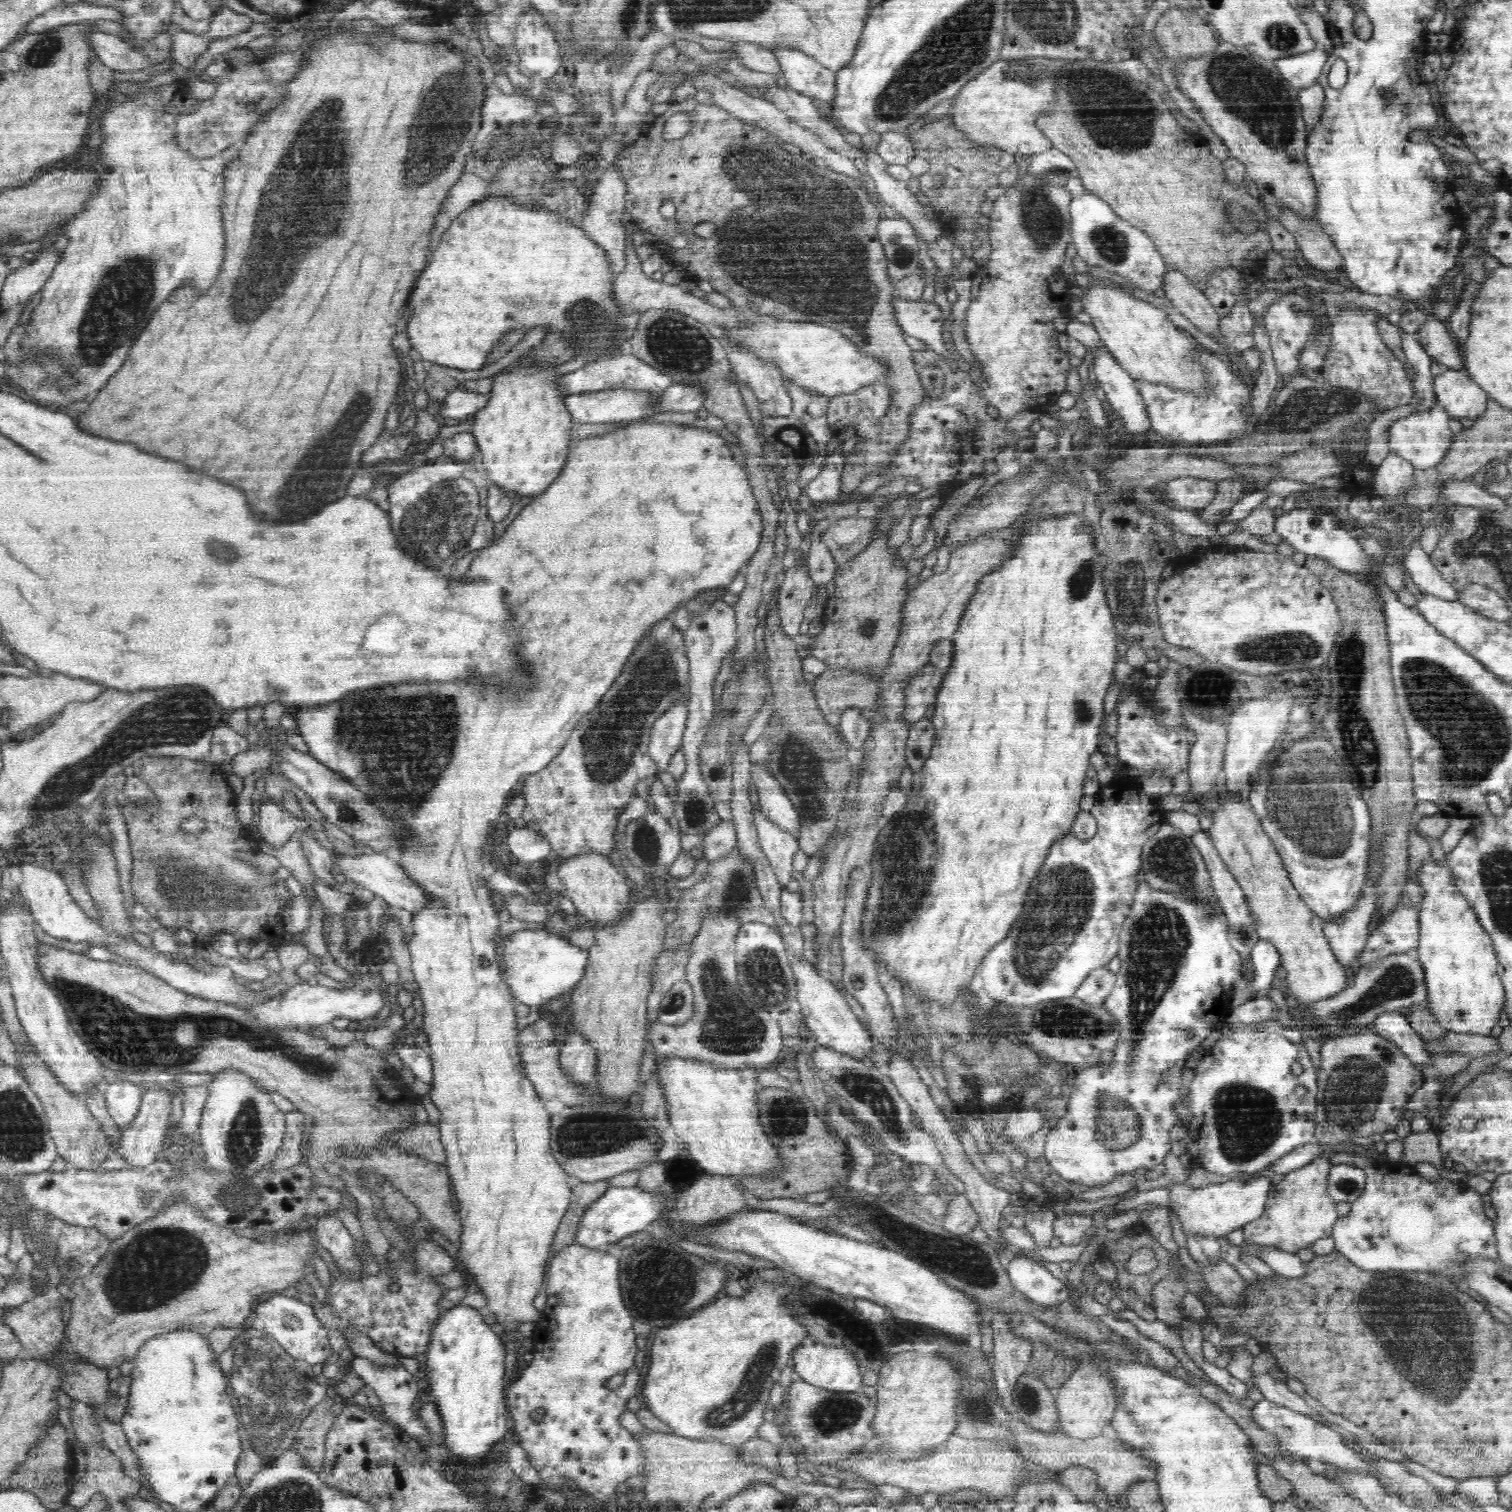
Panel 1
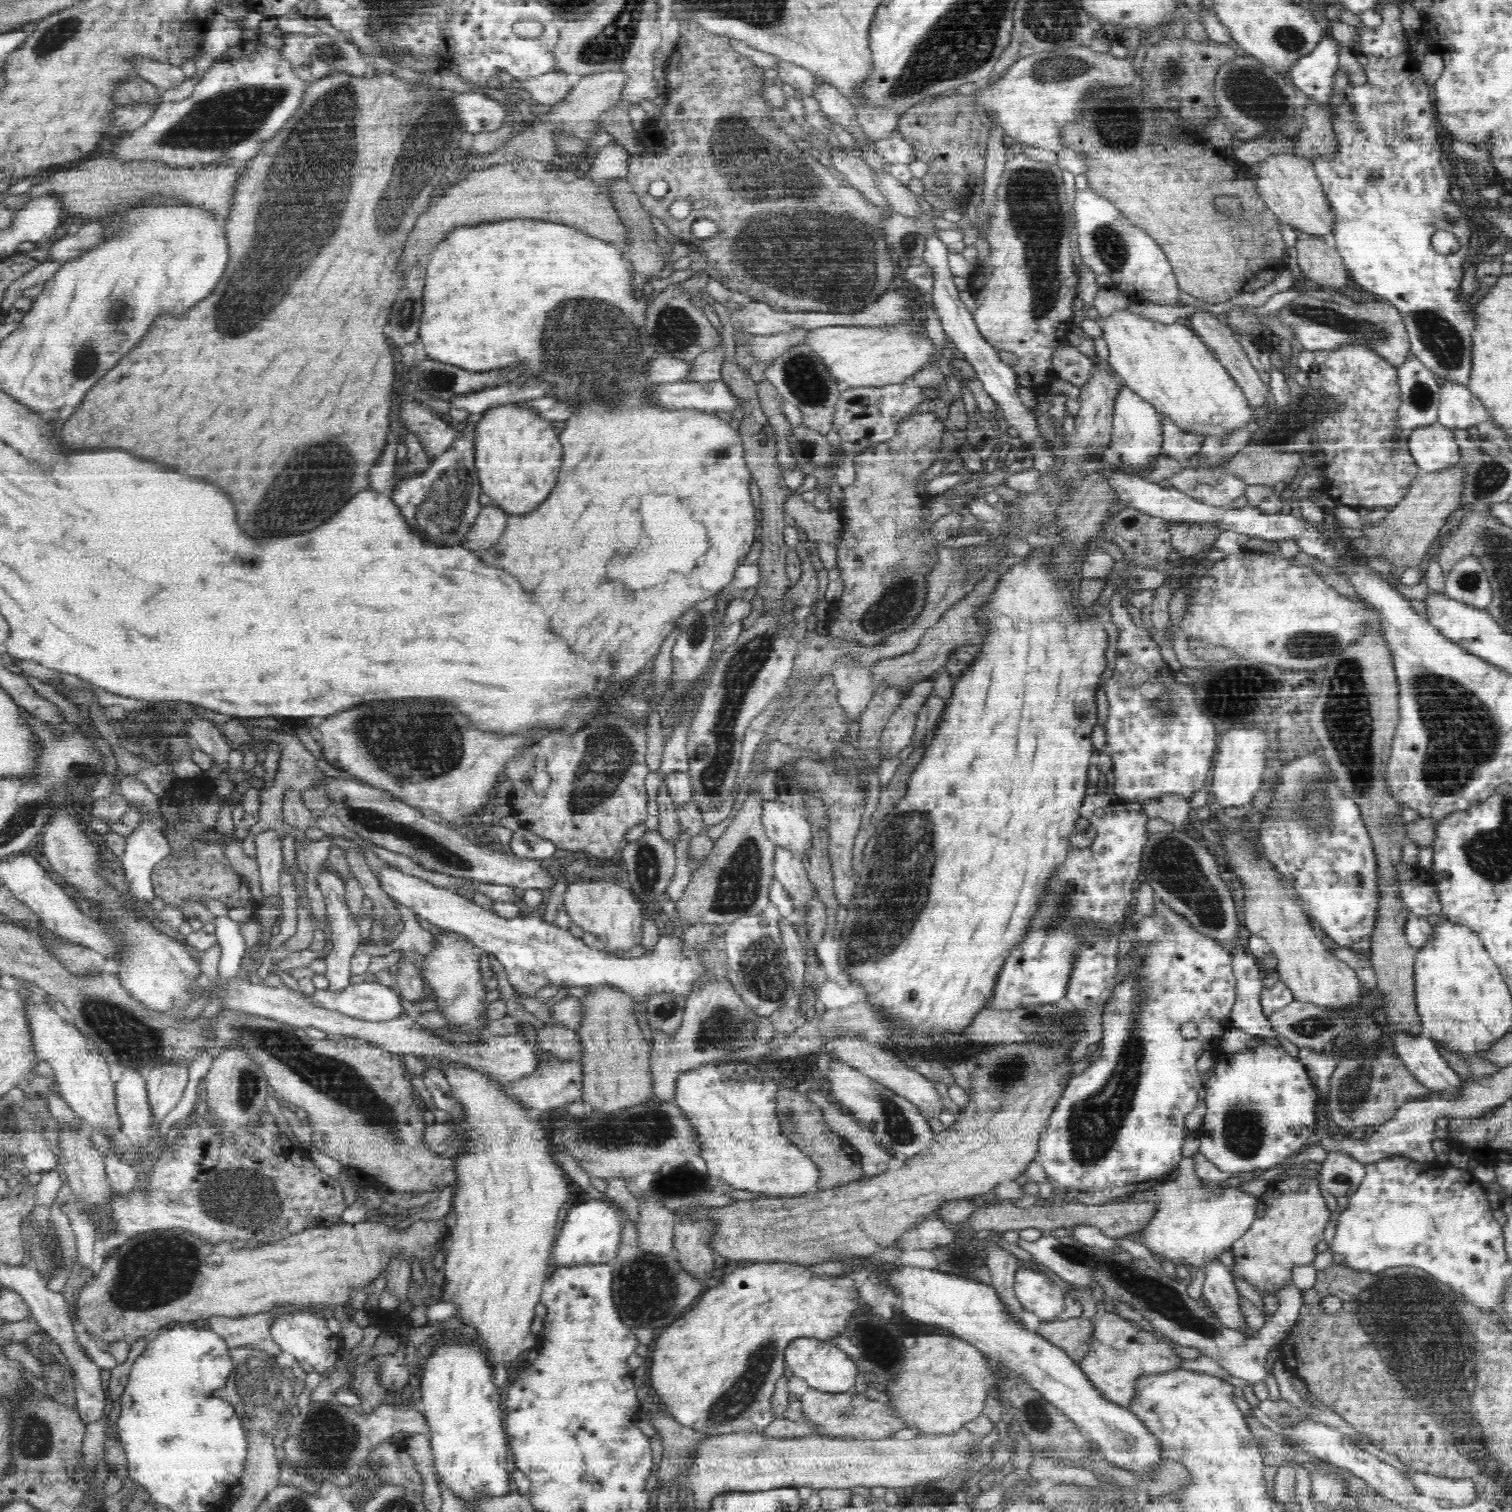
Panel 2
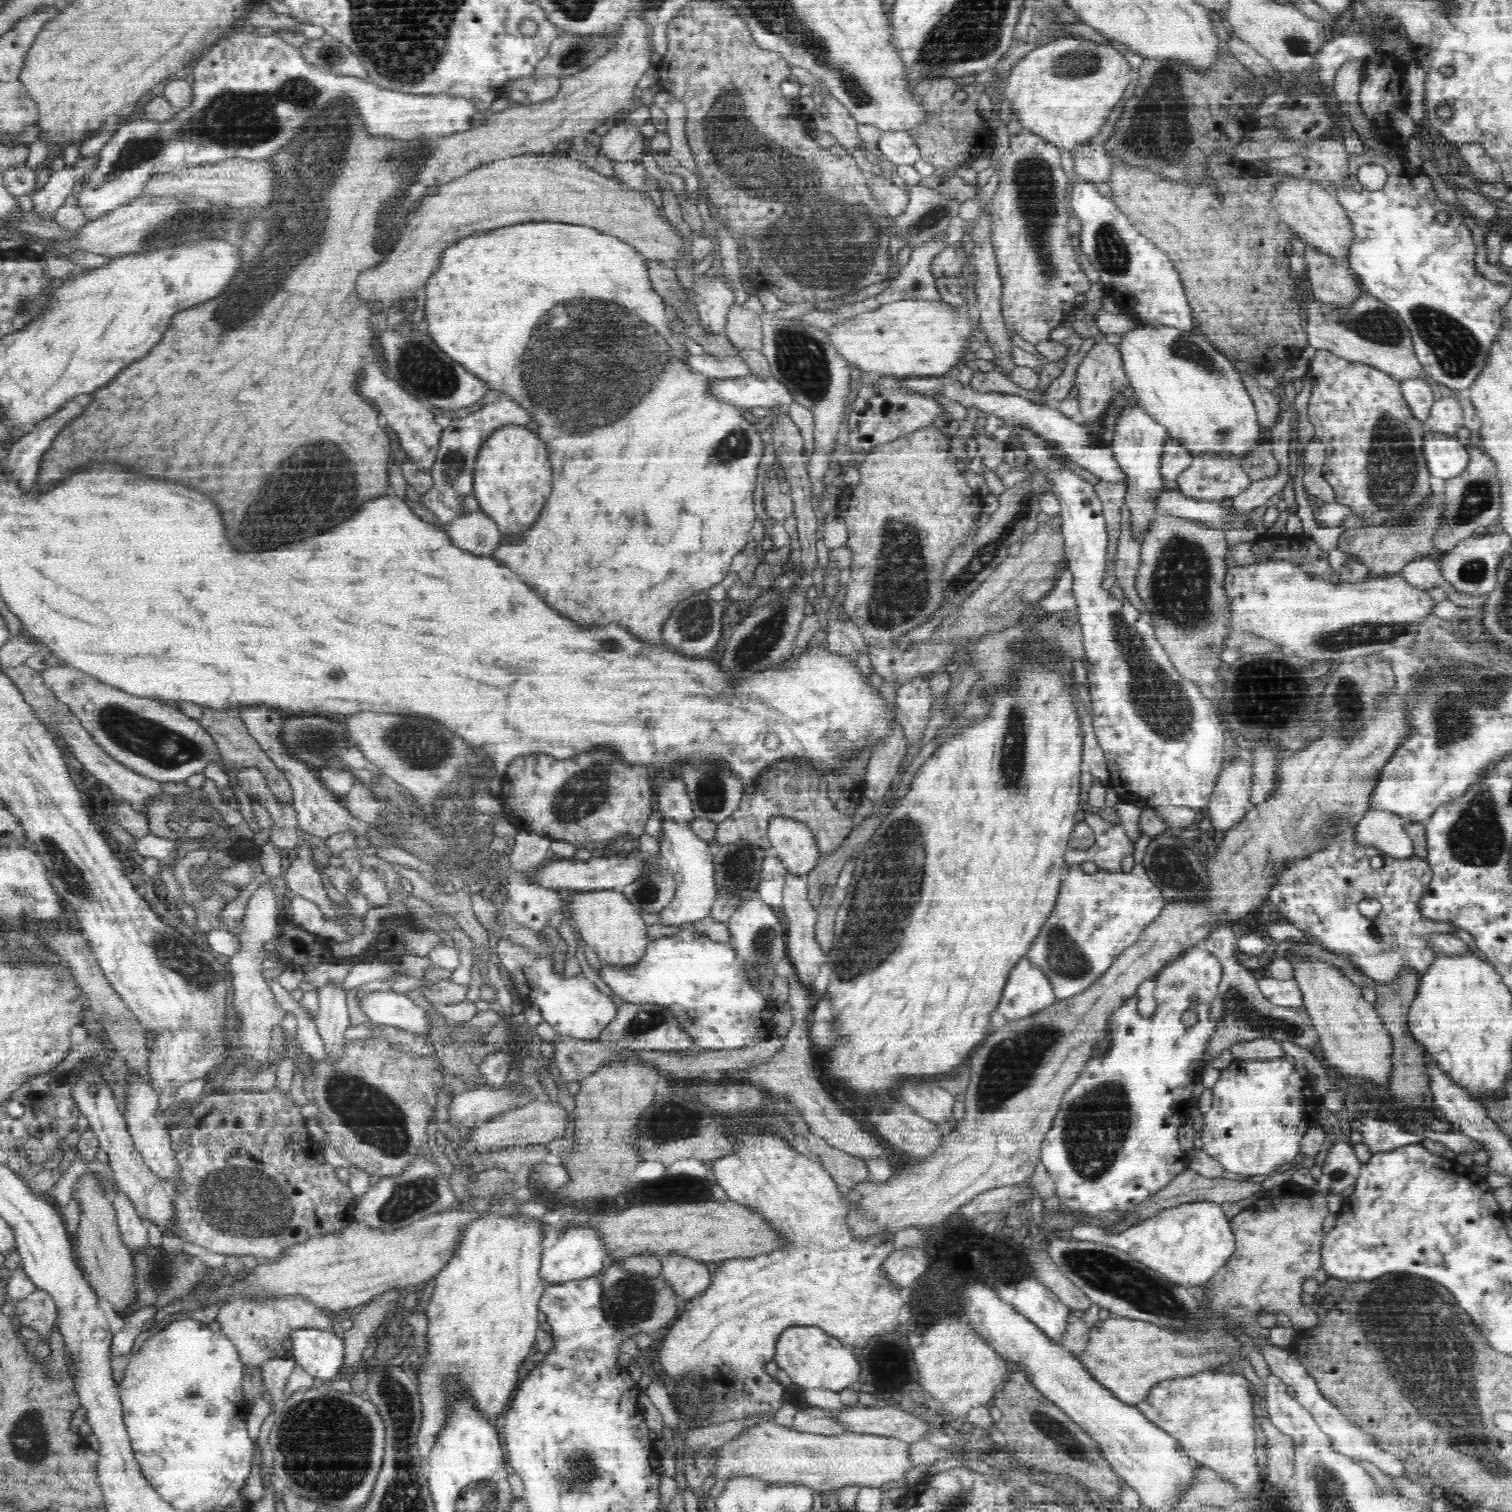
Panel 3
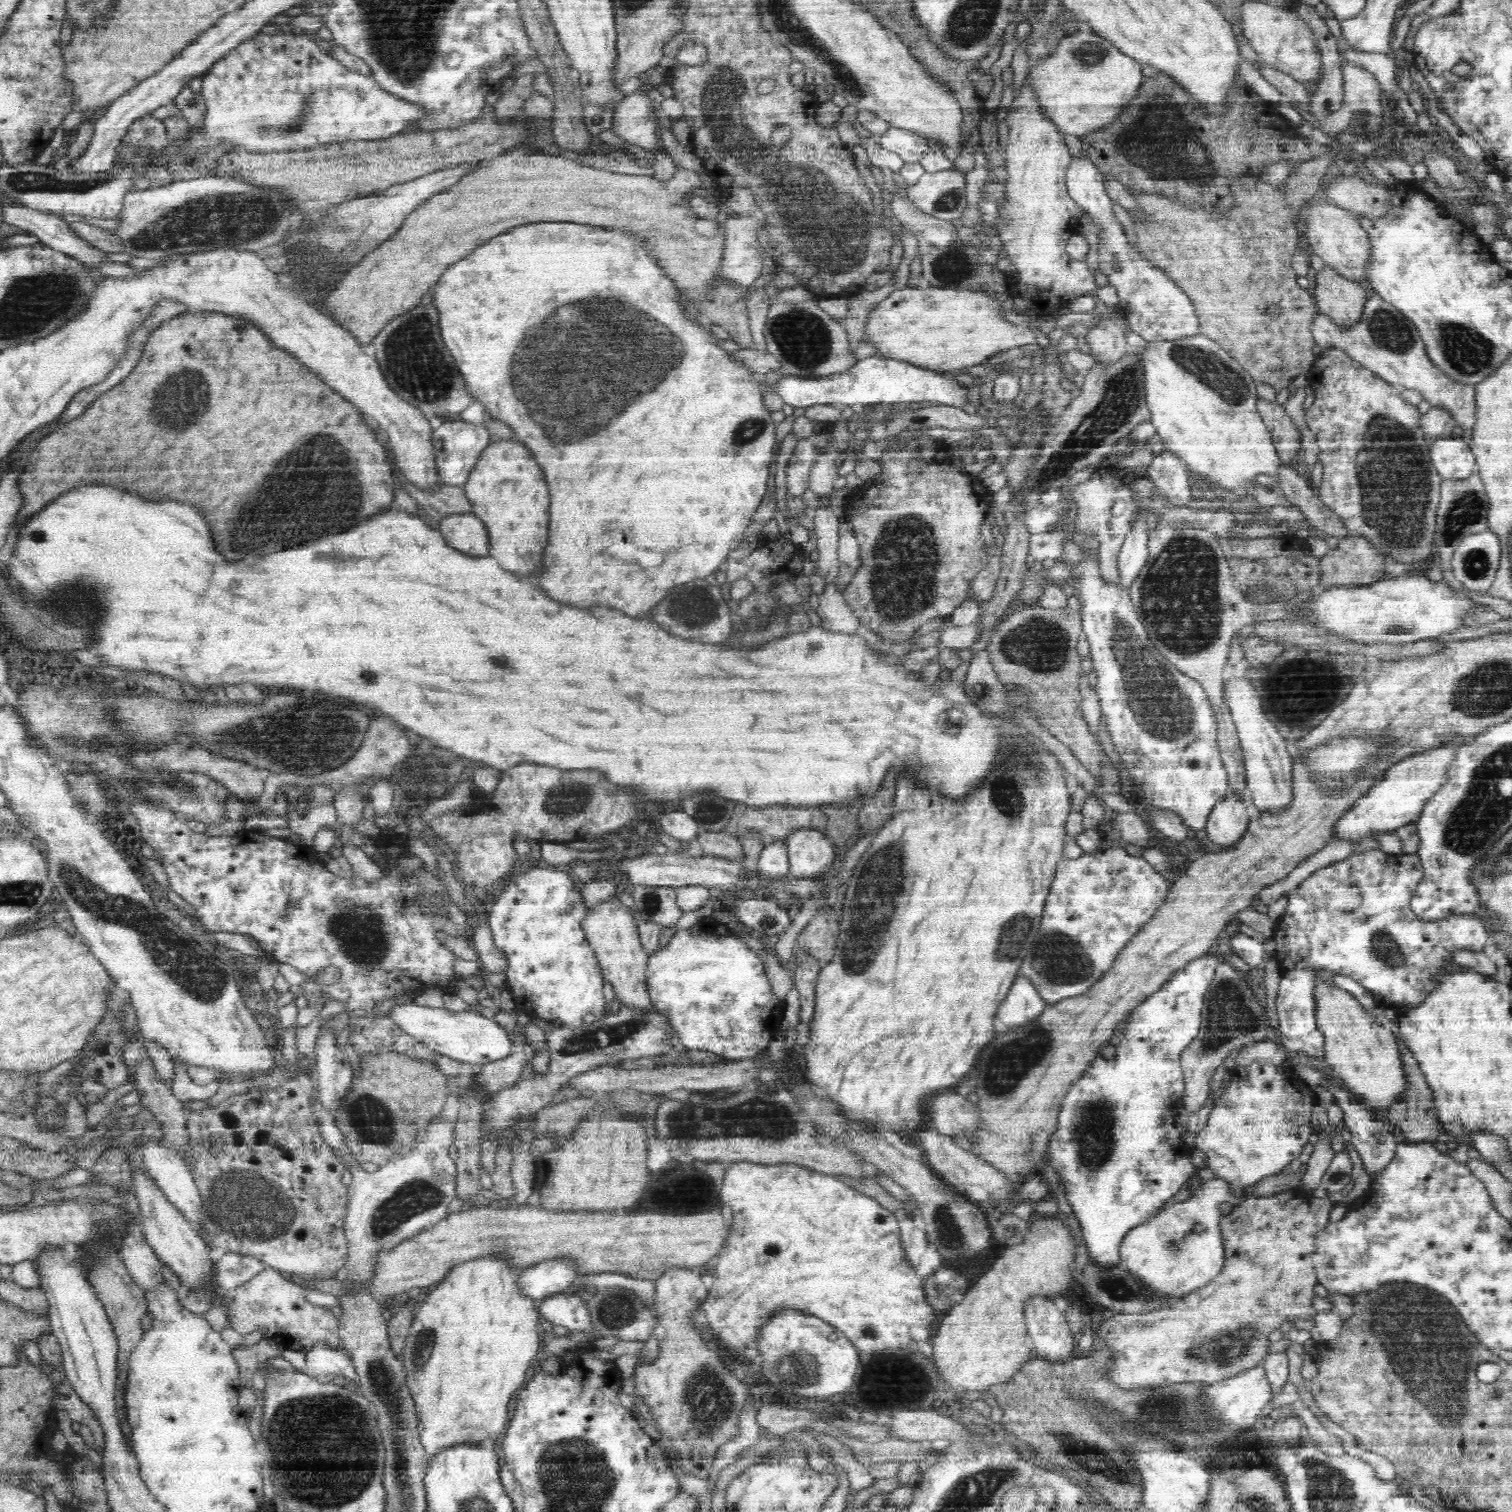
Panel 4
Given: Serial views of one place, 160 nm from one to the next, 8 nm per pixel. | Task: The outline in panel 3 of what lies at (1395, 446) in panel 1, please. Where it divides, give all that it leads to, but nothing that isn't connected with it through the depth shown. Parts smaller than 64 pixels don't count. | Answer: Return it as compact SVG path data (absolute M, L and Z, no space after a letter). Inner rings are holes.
M1427 432L1423 449L1431 474L1445 480L1460 476L1470 462L1471 454L1457 436Z

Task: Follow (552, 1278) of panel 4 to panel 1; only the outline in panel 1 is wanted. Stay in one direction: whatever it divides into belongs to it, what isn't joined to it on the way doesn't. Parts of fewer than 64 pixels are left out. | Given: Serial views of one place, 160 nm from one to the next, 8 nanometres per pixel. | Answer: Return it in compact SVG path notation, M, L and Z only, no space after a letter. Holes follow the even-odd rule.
M636 1187L607 1188L594 1202L590 1202L584 1208L578 1220L578 1228L574 1232L572 1245L594 1249L600 1253L614 1252L614 1246L622 1238L645 1230L656 1219L658 1219L658 1203L650 1195L646 1195Z

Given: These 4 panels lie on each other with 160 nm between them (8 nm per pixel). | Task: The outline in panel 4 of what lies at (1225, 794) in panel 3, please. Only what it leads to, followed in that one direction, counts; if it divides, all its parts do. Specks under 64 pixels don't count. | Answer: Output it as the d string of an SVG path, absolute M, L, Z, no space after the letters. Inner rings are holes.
M1230 795L1226 801L1220 801L1210 813L1205 830L1216 850L1231 849L1247 833L1249 825L1246 805Z

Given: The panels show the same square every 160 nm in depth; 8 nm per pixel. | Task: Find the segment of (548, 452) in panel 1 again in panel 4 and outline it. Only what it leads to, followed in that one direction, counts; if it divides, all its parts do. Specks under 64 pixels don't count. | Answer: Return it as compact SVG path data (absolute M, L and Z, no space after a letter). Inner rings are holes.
M518 441L489 443L468 474L464 487L464 494L470 501L470 513L478 518L487 531L489 541L489 556L496 560L502 570L512 572L518 580L528 580L534 576L542 576L544 568L544 550L548 542L548 526L550 526L550 498L544 476L536 462L532 462L528 450Z

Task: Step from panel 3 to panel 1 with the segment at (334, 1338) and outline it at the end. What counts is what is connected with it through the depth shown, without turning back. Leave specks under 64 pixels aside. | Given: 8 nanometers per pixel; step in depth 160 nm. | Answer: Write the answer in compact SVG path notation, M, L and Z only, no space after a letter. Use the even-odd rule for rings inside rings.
M282 1294L271 1296L267 1301L261 1302L256 1308L256 1318L251 1322L256 1330L269 1334L269 1340L274 1340L294 1359L305 1360L308 1364L319 1368L330 1356L332 1346L328 1339L330 1328L318 1318L313 1305L303 1303L294 1295Z

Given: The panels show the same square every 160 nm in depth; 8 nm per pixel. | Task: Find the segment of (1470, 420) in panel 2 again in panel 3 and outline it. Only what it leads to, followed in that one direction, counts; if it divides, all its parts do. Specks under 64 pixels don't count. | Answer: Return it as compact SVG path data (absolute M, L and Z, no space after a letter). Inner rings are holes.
M1442 397L1432 404L1423 424L1427 432L1456 436L1458 429L1463 427L1462 411L1454 399Z

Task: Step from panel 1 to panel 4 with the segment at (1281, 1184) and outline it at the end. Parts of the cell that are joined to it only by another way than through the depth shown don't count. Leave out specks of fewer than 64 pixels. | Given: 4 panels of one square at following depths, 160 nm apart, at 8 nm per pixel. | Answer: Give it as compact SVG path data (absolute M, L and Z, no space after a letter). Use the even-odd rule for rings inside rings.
M1290 1189L1269 1197L1248 1196L1239 1205L1233 1207L1229 1214L1221 1215L1218 1218L1218 1229L1222 1237L1225 1258L1221 1272L1206 1286L1183 1296L1181 1299L1173 1301L1169 1306L1160 1307L1158 1310L1148 1310L1148 1312L1120 1313L1114 1314L1109 1319L1097 1322L1095 1333L1098 1345L1109 1345L1115 1350L1115 1367L1111 1372L1111 1378L1124 1388L1138 1388L1138 1386L1148 1386L1148 1384L1170 1384L1170 1382L1203 1382L1206 1385L1213 1385L1217 1382L1228 1380L1245 1370L1254 1368L1264 1362L1270 1350L1270 1334L1280 1328L1282 1322L1294 1319L1314 1318L1318 1311L1314 1309L1315 1291L1319 1285L1319 1280L1315 1274L1312 1264L1311 1253L1315 1250L1316 1237L1322 1232L1330 1222L1330 1210L1335 1207L1335 1203L1322 1198L1316 1198L1300 1189Z

